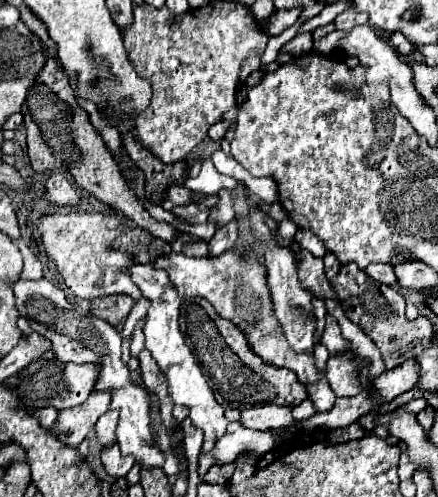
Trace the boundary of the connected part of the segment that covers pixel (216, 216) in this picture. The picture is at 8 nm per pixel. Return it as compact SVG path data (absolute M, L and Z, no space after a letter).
M222 188L222 190L218 192L218 196L220 196L220 200L218 200L218 204L216 204L216 210L214 210L214 214L208 216L208 220L218 222L218 228L222 228L222 226L226 226L226 224L234 218L234 208L232 208L230 192L228 192L226 188Z

